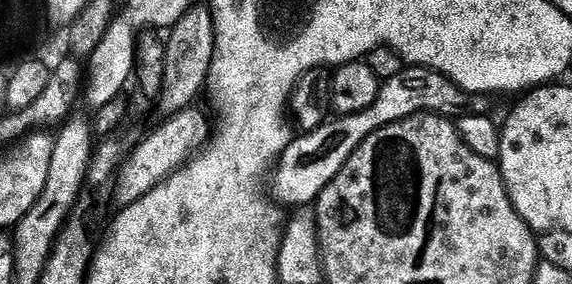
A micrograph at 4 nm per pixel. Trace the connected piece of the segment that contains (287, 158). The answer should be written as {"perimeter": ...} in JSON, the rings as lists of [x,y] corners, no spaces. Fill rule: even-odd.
{"perimeter":[[[405,67],[398,71],[398,75],[394,75],[394,79],[382,82],[378,99],[374,99],[366,111],[325,120],[316,130],[295,136],[273,168],[270,177],[271,196],[277,204],[284,207],[311,206],[320,192],[335,179],[338,171],[346,167],[350,155],[354,155],[357,147],[367,137],[374,135],[374,131],[419,113],[437,113],[438,116],[449,119],[459,119],[465,113],[488,113],[488,101],[487,96],[465,93],[462,87],[438,71]]]}

